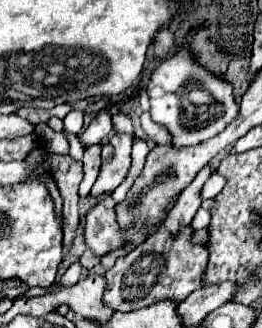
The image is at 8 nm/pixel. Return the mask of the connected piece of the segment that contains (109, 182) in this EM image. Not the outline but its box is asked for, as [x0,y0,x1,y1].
[92,133,132,197]

